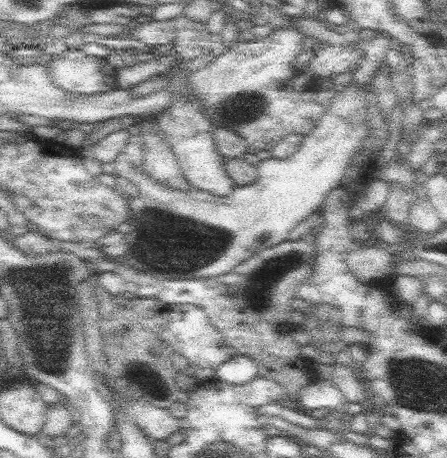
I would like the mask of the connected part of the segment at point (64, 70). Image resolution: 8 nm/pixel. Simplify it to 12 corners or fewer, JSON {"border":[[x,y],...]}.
{"border":[[80,46],[54,55],[48,68],[66,92],[118,88],[108,58]]}

